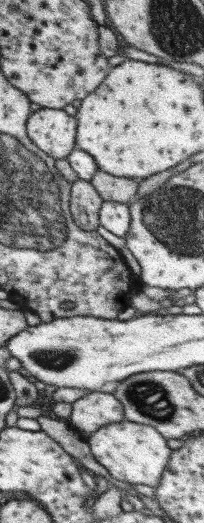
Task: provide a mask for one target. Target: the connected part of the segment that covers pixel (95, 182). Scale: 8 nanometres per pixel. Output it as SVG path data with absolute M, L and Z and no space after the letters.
M97 170L89 183L95 188L102 201L129 203L137 189L137 181L109 175Z

